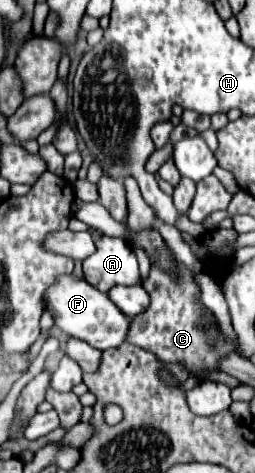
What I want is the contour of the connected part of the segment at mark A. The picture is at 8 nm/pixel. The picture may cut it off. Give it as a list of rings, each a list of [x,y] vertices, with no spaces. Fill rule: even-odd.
[[[96,237],[96,251],[84,259],[84,279],[106,293],[114,285],[140,283],[138,261],[130,245],[118,237]]]

